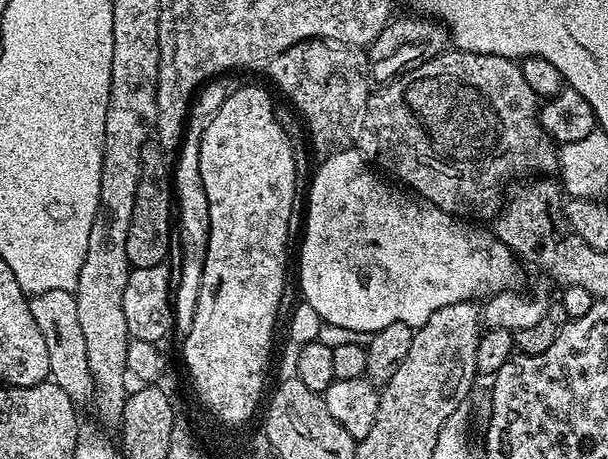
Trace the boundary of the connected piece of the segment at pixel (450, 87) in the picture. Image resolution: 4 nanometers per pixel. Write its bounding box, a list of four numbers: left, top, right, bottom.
[352,48,559,220]

